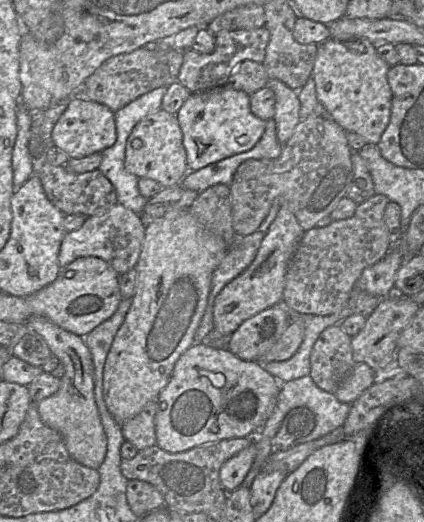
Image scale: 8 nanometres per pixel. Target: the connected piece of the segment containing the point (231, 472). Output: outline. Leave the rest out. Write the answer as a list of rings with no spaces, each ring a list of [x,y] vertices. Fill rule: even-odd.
[[[255,443],[227,460],[220,468],[219,479],[222,487],[230,493],[240,487],[247,476],[256,456]]]

